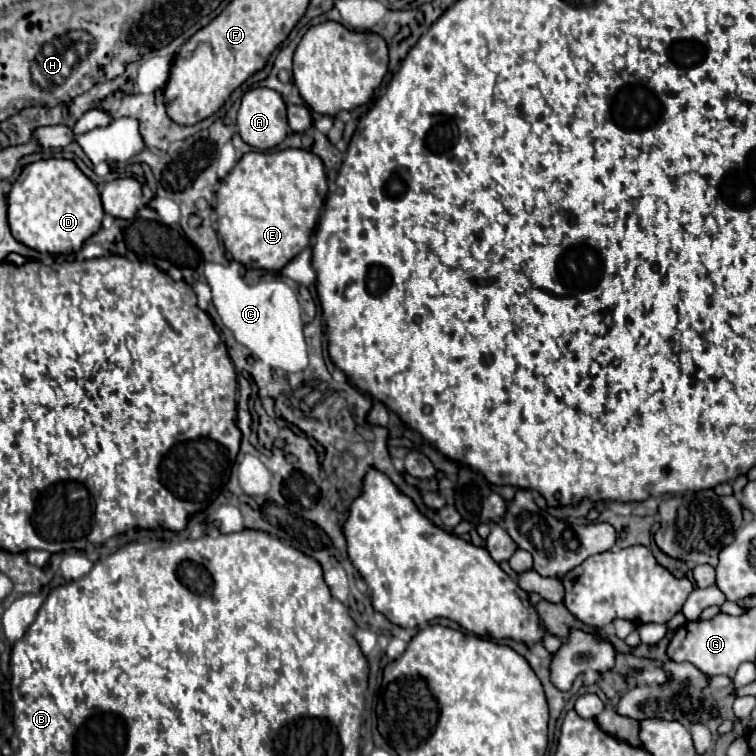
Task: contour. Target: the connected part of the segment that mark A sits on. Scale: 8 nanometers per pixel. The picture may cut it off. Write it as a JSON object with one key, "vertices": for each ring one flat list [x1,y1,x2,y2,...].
{"vertices":[[255,87,241,99,237,129,245,143,259,151,277,147,289,131,285,101,269,87]]}

